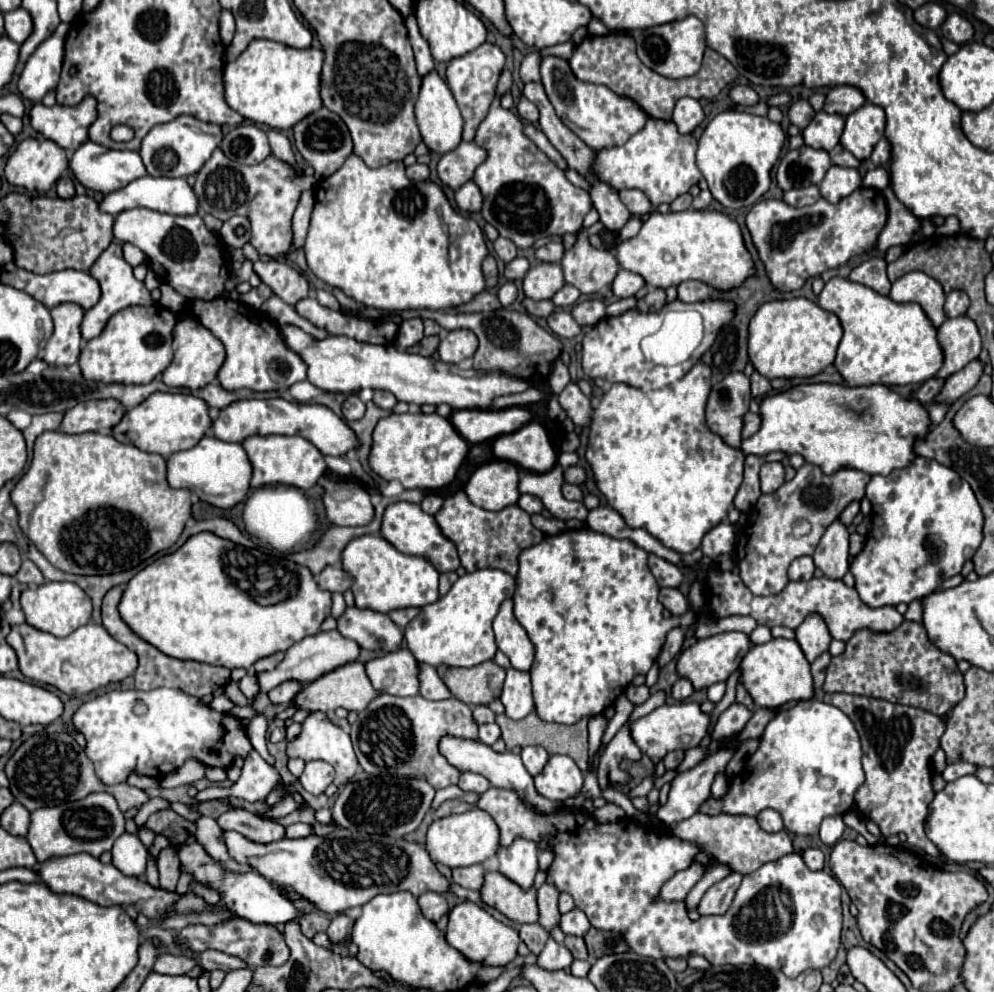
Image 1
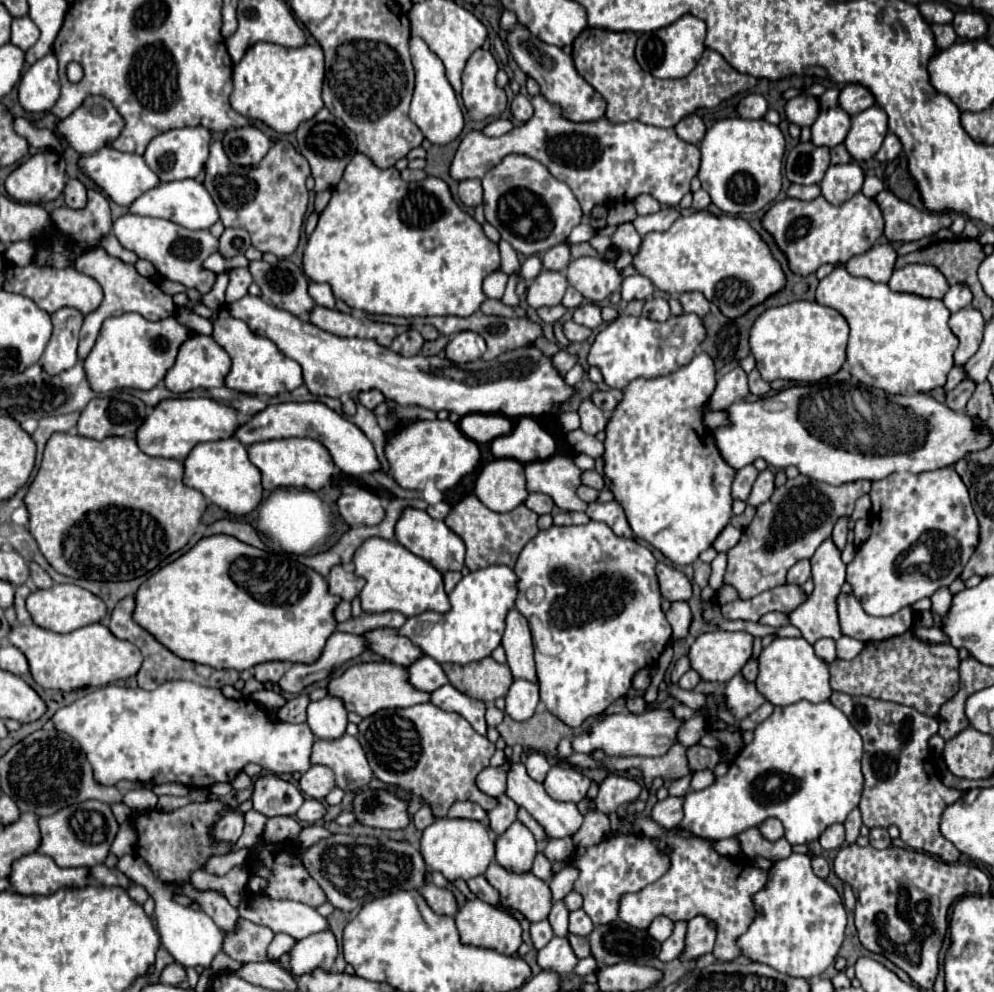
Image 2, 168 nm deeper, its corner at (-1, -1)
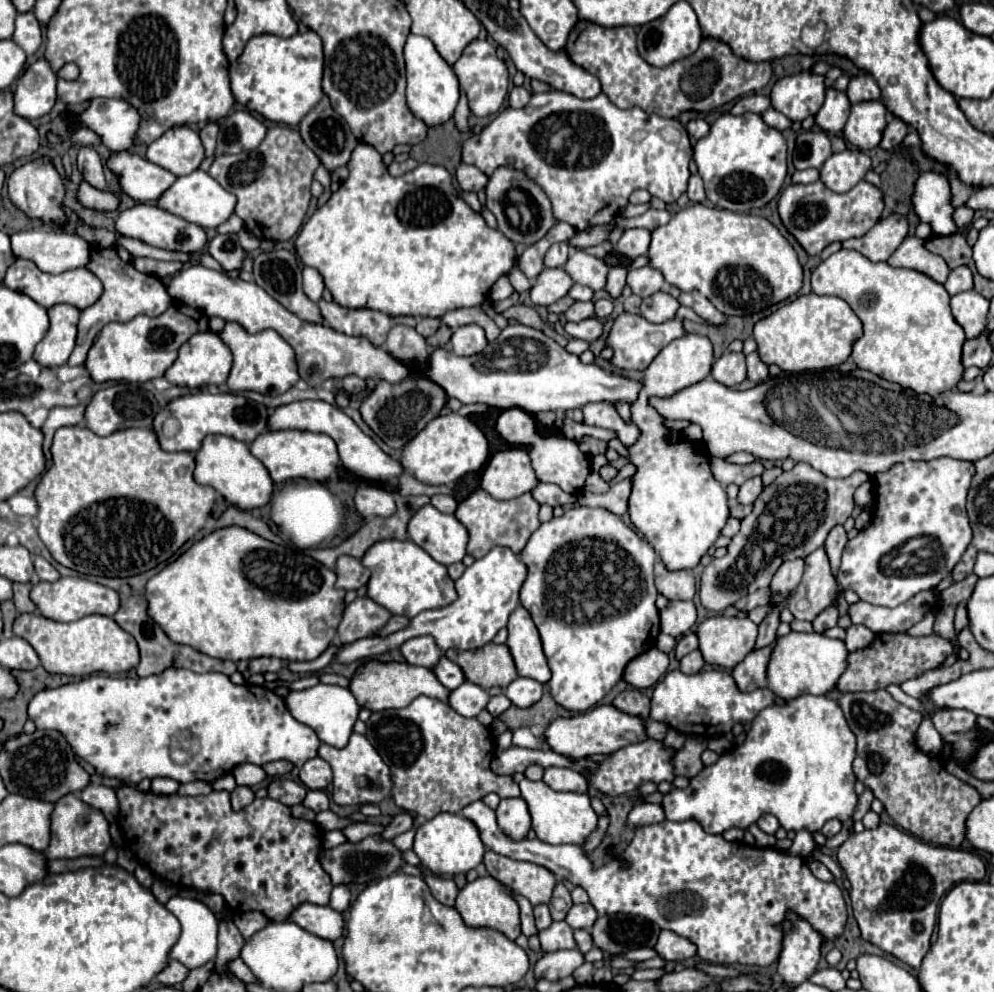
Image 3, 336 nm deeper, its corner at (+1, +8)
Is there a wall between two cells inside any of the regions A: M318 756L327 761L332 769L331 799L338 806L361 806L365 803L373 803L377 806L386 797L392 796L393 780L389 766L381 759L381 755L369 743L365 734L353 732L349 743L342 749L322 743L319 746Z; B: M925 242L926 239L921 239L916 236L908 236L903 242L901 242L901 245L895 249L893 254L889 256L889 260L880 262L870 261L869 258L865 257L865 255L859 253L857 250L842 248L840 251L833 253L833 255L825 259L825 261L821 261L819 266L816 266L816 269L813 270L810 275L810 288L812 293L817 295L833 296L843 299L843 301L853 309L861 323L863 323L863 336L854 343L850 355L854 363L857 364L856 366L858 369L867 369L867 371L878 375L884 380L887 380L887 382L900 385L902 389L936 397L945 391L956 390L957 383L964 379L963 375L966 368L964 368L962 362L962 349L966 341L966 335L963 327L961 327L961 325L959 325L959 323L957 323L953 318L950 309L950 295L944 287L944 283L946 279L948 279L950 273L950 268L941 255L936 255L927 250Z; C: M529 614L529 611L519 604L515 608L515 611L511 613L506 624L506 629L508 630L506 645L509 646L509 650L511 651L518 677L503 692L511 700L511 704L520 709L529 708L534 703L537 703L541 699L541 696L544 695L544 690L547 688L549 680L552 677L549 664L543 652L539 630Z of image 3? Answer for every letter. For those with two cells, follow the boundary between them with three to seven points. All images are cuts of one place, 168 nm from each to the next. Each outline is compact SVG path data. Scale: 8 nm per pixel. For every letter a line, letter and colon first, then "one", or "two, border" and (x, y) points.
A: one
B: two, border (885, 261), (892, 266), (904, 266), (924, 272), (943, 284)
C: two, border (518, 676), (534, 678), (545, 687)

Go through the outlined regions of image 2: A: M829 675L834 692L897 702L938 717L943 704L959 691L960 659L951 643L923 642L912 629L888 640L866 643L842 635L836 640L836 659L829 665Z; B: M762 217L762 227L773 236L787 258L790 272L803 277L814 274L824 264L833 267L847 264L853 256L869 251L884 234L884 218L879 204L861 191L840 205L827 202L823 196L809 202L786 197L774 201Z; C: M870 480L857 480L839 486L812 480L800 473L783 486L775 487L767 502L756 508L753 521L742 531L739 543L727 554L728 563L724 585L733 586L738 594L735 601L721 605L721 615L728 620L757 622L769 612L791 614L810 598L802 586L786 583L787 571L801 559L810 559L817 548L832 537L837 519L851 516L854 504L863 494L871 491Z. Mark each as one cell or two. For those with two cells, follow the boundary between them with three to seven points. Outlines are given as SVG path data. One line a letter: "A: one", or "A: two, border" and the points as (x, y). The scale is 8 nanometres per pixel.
A: two, border (864, 643), (861, 650), (851, 659), (836, 659)
B: one
C: two, border (785, 583), (761, 591), (752, 597), (739, 599)

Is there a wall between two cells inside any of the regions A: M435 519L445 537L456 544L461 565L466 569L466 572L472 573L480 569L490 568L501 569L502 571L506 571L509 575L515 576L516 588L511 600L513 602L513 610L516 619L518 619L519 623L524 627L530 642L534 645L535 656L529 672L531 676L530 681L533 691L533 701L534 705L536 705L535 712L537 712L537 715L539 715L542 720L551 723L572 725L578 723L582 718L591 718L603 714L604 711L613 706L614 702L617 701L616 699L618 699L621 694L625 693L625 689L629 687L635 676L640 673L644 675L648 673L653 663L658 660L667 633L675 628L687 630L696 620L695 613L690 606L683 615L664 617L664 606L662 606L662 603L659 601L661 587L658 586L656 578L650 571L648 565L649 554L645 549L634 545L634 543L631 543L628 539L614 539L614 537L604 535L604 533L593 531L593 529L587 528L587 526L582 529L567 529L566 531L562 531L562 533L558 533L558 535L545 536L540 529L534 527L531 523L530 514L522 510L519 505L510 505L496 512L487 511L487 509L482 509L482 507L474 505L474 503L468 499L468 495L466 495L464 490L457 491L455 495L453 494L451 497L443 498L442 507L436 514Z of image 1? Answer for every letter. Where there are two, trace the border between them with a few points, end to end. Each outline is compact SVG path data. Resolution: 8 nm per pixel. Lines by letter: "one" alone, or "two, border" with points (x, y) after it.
A: two, border (545, 536), (519, 553), (517, 556), (517, 573), (514, 575)

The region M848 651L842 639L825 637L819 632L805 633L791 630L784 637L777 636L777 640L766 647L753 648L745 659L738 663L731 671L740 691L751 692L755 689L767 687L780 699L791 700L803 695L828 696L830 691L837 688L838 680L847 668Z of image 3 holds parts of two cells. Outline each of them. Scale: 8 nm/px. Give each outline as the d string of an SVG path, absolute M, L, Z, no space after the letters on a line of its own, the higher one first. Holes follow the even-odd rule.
M791 630L784 637L777 636L767 666L767 688L771 689L777 698L785 701L803 695L828 696L830 691L837 688L838 680L847 668L849 653L842 639L825 637L819 632Z
M775 642L766 647L753 648L745 659L731 671L740 691L751 692L767 687L767 666L771 660Z

